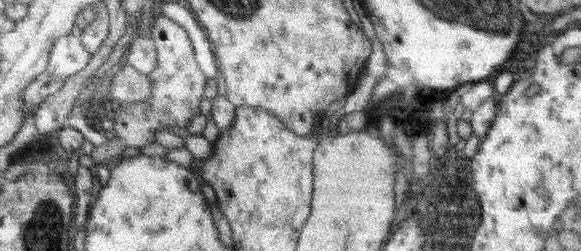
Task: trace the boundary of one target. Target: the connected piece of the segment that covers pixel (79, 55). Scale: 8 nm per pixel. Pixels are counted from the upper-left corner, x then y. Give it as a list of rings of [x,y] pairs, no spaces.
[[[78,32],[62,36],[51,55],[47,72],[66,83],[71,76],[87,70],[86,66],[92,61],[93,55],[85,48]]]

